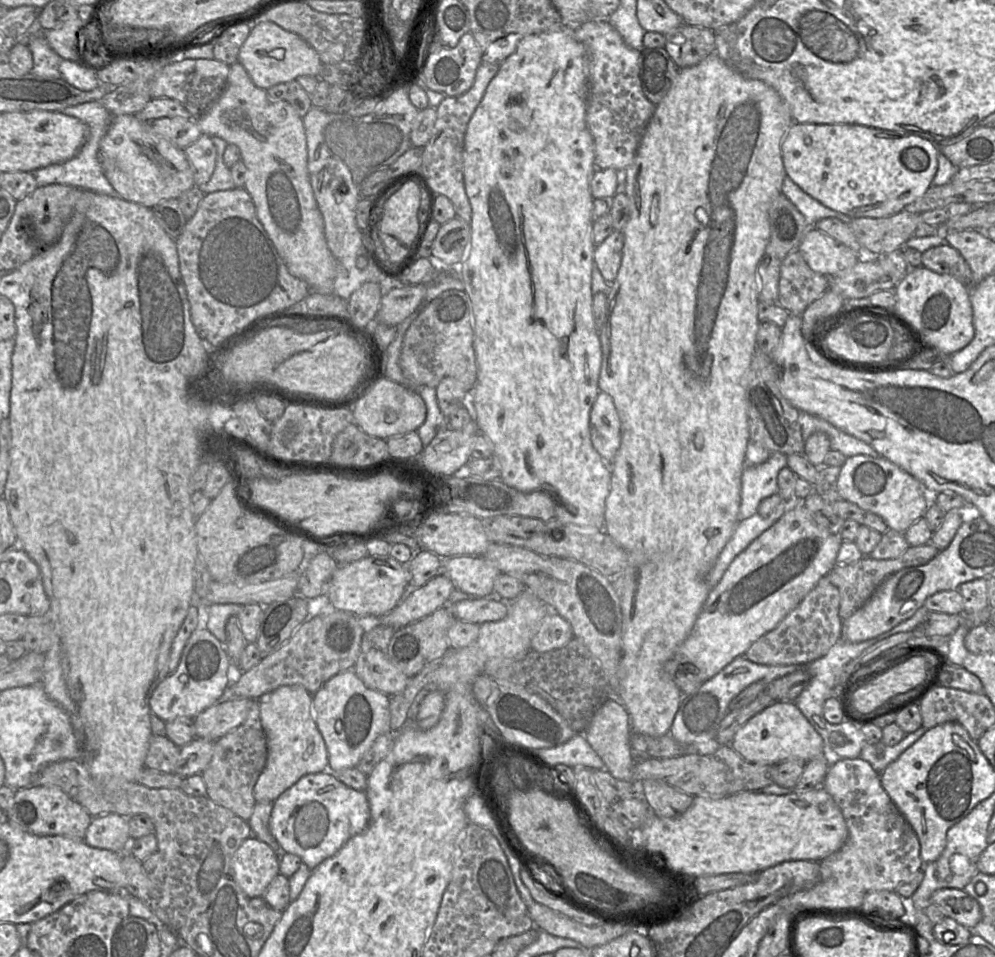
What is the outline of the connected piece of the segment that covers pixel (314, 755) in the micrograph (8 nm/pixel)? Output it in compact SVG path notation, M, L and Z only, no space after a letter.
M300 685L281 686L258 699L260 720L266 735L267 761L253 795L257 803L274 803L302 777L328 769L326 743L316 725L313 695Z

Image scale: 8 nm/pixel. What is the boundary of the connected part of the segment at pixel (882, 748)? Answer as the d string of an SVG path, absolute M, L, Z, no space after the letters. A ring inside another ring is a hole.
M920 727L915 732L906 734L905 737L894 746L887 746L881 741L877 743L865 742L859 757L867 761L878 774L881 774L890 763L898 759L899 756L926 731L927 729L924 727Z

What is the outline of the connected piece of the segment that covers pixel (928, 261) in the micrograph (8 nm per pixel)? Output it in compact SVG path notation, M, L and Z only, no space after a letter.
M948 243L922 253L922 266L938 274L950 275L970 288L971 269L961 254Z

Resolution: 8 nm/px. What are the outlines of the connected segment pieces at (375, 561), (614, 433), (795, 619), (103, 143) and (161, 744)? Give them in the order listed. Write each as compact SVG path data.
M370 556L346 565L339 565L332 576L328 598L337 610L348 611L359 618L381 617L401 601L410 584L407 564L387 556Z
M599 391L590 413L590 437L595 450L611 463L621 443L621 423L610 395Z
M822 577L773 630L754 642L744 656L762 665L807 664L823 657L840 640L842 622L839 615L840 593L828 577Z
M133 114L111 117L107 132L100 141L100 163L105 177L122 199L150 209L162 201L178 199L181 194L195 185L193 170L184 149L178 148L156 134L150 122L143 122Z
M153 735L145 758L145 767L164 773L174 773L180 748L167 736Z

